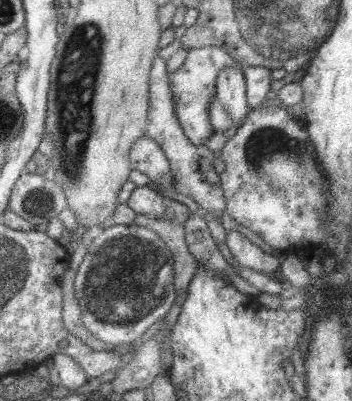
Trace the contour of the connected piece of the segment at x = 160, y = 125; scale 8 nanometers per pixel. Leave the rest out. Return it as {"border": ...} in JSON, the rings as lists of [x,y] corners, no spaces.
{"border":[[[156,56],[150,66],[149,77],[149,104],[147,111],[148,123],[145,134],[154,140],[169,161],[170,175],[172,178],[172,191],[179,195],[187,195],[198,203],[198,213],[214,213],[218,219],[225,211],[225,199],[219,180],[219,175],[214,170],[213,152],[206,146],[195,147],[184,135],[183,129],[175,116],[173,95],[168,87],[168,74],[165,61]]]}

